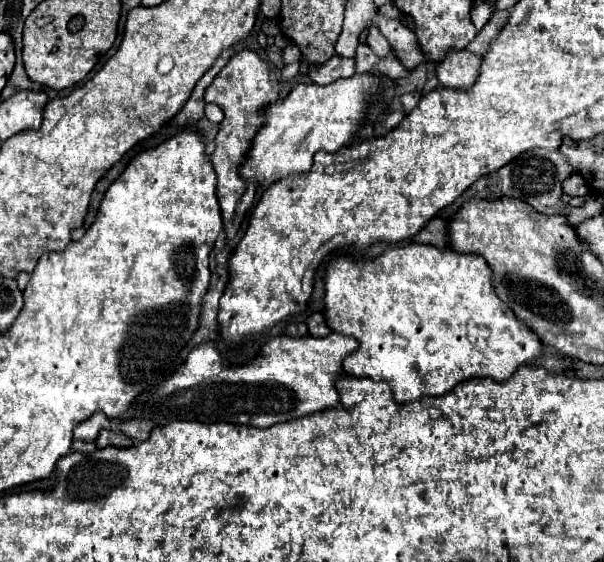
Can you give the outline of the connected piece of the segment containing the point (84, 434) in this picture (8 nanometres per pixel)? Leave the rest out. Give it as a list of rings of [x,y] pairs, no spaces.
[[[94,412],[90,418],[86,418],[74,428],[74,438],[94,442],[102,428],[110,428],[110,420],[102,412]]]

